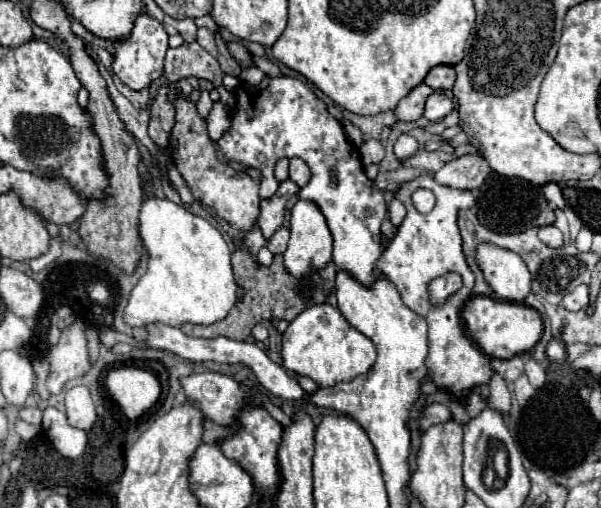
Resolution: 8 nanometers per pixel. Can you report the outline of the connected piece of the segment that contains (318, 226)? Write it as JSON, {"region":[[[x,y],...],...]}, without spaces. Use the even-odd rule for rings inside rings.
{"region":[[[299,198],[291,210],[291,240],[289,240],[289,248],[283,254],[285,268],[289,270],[289,274],[297,278],[305,276],[309,274],[309,270],[325,266],[331,260],[331,252],[333,252],[333,236],[323,212],[315,202]]]}

